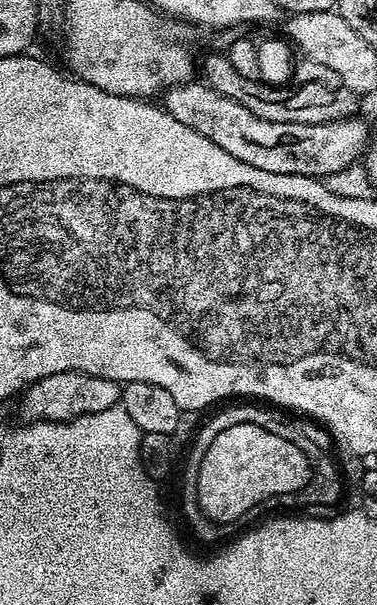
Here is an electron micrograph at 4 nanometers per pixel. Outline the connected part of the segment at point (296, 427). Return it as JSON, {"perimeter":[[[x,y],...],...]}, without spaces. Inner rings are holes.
{"perimeter":[[[266,404],[254,405],[258,406],[230,406],[227,410],[222,410],[219,414],[212,415],[211,418],[195,432],[194,439],[190,442],[190,451],[186,454],[186,467],[182,470],[182,510],[186,513],[187,524],[194,529],[195,536],[202,542],[210,542],[213,540],[216,524],[202,511],[198,503],[200,460],[204,460],[204,452],[208,452],[208,444],[212,444],[212,440],[216,440],[216,436],[220,436],[220,432],[224,432],[224,428],[232,428],[236,424],[244,424],[245,422],[257,422],[258,425],[263,426],[268,432],[272,432],[276,436],[284,436],[284,440],[296,444],[296,448],[300,448],[300,452],[304,452],[304,456],[310,461],[312,471],[308,483],[310,495],[306,498],[308,505],[330,506],[342,494],[342,478],[338,475],[337,464],[330,459],[329,452],[297,422],[299,419],[291,416],[289,413],[283,412],[281,409],[271,408]]]}

